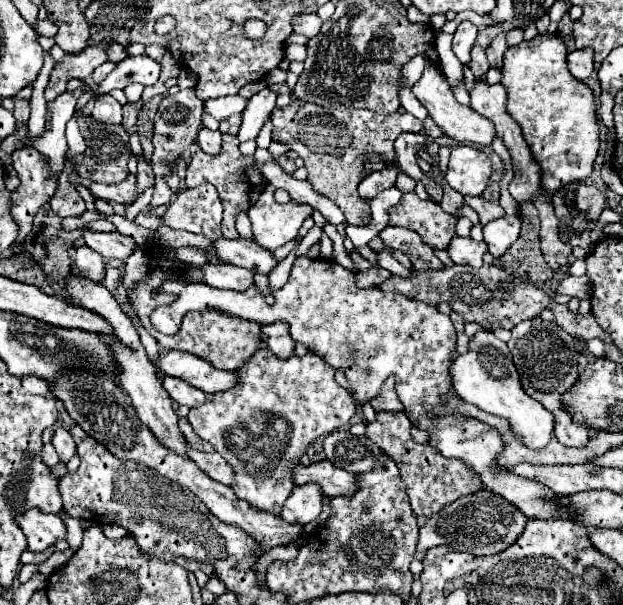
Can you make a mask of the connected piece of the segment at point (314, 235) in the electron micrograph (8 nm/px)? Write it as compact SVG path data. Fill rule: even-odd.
M313 227L303 239L301 239L301 243L299 243L299 247L297 247L297 253L295 253L295 257L303 257L303 255L307 255L307 251L321 239L321 235L323 235L323 231L319 229L319 227Z

